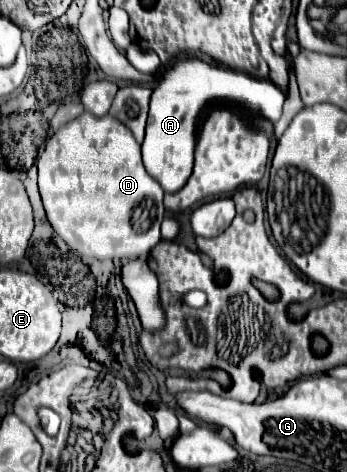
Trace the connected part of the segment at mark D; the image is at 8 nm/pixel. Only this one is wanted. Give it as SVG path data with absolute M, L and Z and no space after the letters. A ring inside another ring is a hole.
M83 112L79 118L71 120L63 128L59 128L47 142L45 150L39 154L39 192L43 198L43 206L47 212L47 220L53 230L77 252L107 260L107 258L139 258L147 256L153 246L161 242L159 226L163 222L163 188L157 180L153 180L143 162L141 162L141 146L113 116L93 116Z

